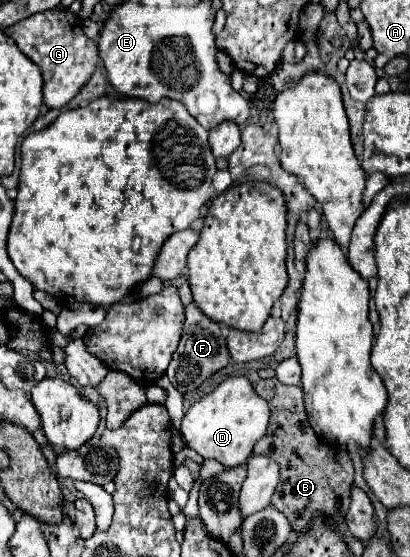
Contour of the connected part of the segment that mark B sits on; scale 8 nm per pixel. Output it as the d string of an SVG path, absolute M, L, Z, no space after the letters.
M277 378L259 380L255 390L269 402L271 420L267 434L255 444L253 454L267 454L281 466L281 480L271 498L271 504L283 512L299 534L307 530L309 516L315 510L325 512L335 526L343 526L349 510L349 490L353 486L353 462L339 462L337 450L321 446L319 436L309 424L309 416L303 406L303 390L299 386L285 386Z

